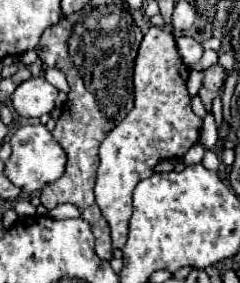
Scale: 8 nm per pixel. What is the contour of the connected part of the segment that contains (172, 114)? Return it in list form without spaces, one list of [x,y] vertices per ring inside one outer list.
[[[151,26],[143,36],[135,58],[135,108],[107,134],[99,150],[101,162],[97,168],[95,198],[109,222],[113,248],[123,248],[127,242],[129,218],[133,212],[131,194],[139,180],[149,178],[157,162],[183,156],[199,140],[203,118],[191,110],[191,98],[185,86],[187,78],[189,68],[179,58],[173,34]]]

